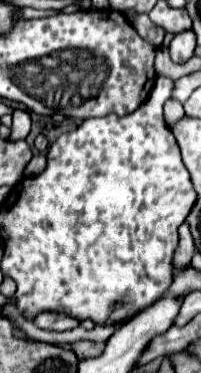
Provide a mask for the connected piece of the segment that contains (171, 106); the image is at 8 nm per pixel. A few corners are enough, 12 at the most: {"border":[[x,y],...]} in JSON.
{"border":[[170,98],[164,105],[166,124],[173,125],[185,115],[183,105]]}

